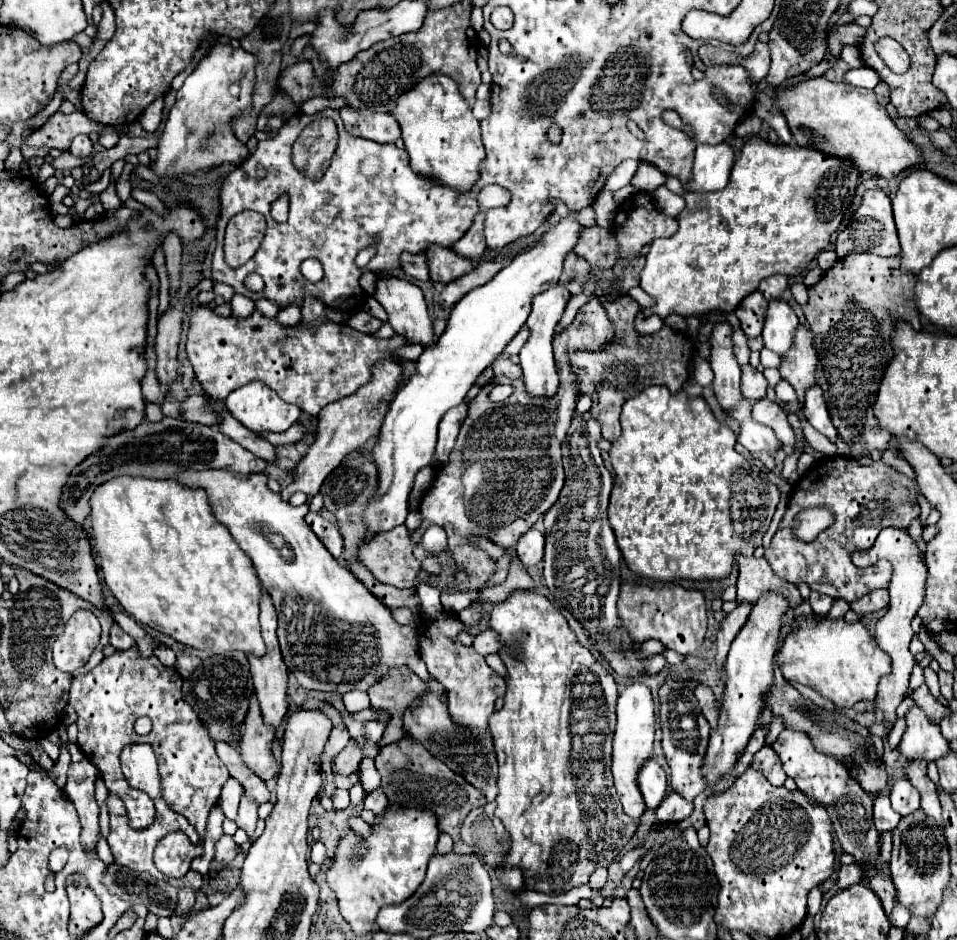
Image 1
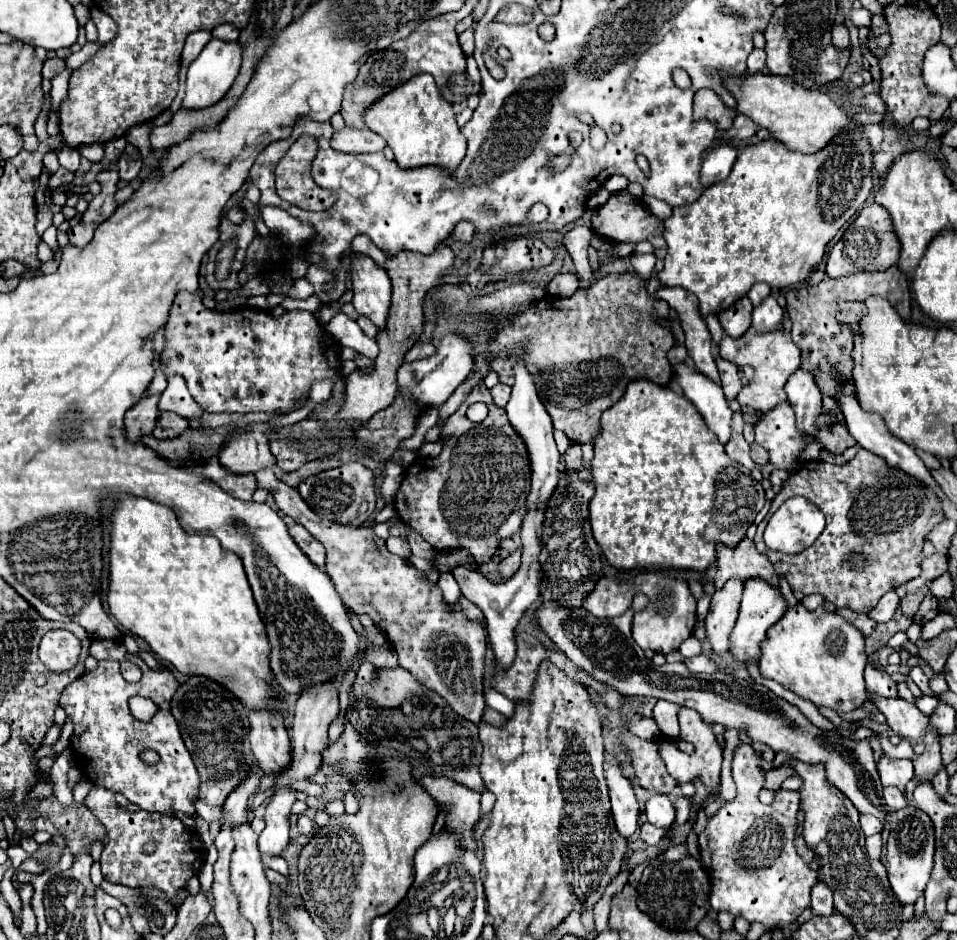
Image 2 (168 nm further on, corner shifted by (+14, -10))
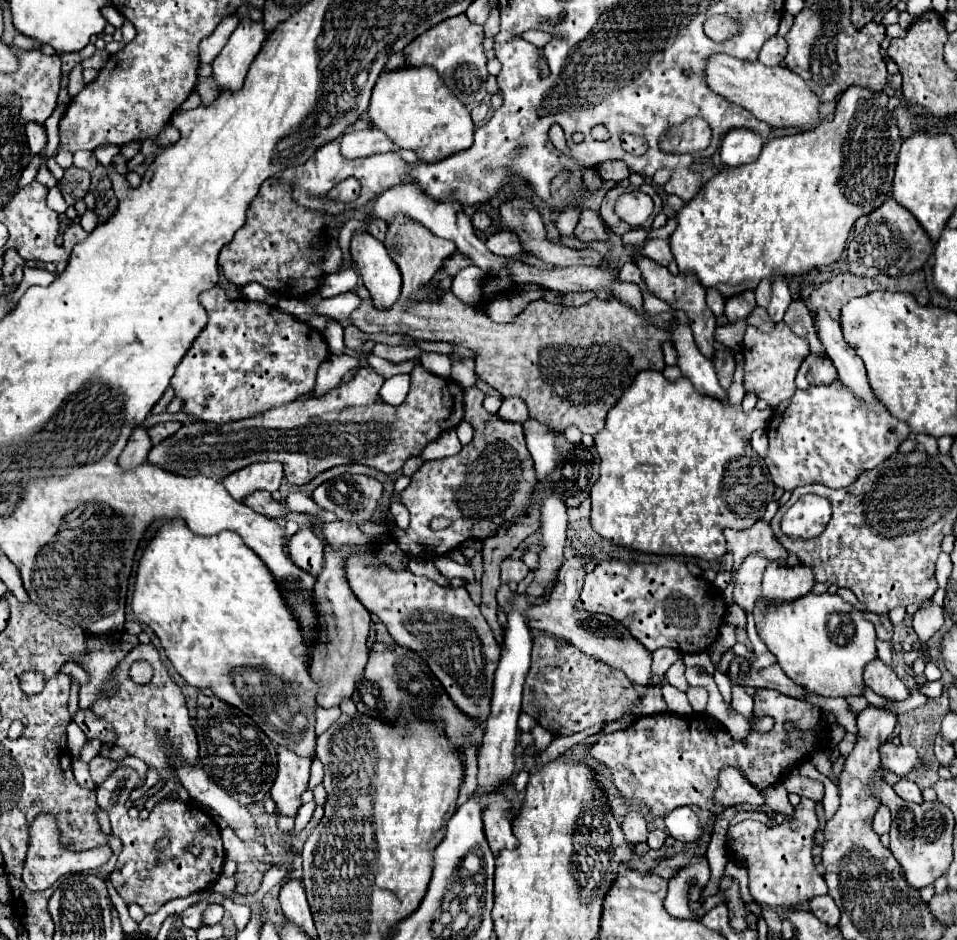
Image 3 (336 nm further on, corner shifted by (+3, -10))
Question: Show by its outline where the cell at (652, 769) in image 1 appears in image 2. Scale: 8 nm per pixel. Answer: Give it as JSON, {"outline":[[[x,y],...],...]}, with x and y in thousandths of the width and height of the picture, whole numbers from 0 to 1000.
{"outline":[[[685,845],[675,853],[675,868],[677,868],[679,877],[698,883],[698,881],[702,881],[704,872],[706,872],[706,862],[698,847]]]}

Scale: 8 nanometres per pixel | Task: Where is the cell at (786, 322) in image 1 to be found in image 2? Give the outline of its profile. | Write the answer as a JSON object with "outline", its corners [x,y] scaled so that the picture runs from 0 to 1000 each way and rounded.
{"outline":[[[803,315],[794,326],[788,328],[786,347],[792,353],[807,353],[815,345],[817,338],[819,338],[819,330],[813,326],[809,315]]]}

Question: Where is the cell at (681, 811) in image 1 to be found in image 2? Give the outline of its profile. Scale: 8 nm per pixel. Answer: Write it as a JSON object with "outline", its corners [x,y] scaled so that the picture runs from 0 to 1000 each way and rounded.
{"outline":[[[671,877],[671,881],[669,881],[669,891],[677,898],[677,900],[685,900],[685,898],[690,898],[692,896],[692,891],[696,889],[698,885],[696,883],[690,883],[690,881],[685,881],[685,879],[681,879],[681,877]]]}

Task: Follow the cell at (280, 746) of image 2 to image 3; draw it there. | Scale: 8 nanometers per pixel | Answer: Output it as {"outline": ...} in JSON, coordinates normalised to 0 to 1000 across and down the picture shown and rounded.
{"outline":[[[298,794],[289,798],[289,828],[283,838],[283,849],[298,868],[308,868],[315,857],[315,845],[321,840],[325,806],[315,806]]]}

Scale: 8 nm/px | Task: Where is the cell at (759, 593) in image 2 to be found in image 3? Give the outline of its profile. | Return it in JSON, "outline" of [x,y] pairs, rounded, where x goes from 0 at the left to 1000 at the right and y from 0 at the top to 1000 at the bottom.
{"outline":[[[804,600],[797,611],[795,621],[795,634],[793,634],[793,647],[801,647],[806,643],[820,643],[827,638],[833,638],[850,626],[850,609],[835,600],[831,604]]]}

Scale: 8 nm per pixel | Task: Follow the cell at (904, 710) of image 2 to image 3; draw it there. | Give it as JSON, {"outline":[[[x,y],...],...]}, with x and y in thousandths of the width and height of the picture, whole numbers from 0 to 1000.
{"outline":[[[918,700],[908,704],[908,709],[904,711],[904,728],[914,738],[927,745],[948,745],[950,743],[950,732]]]}

